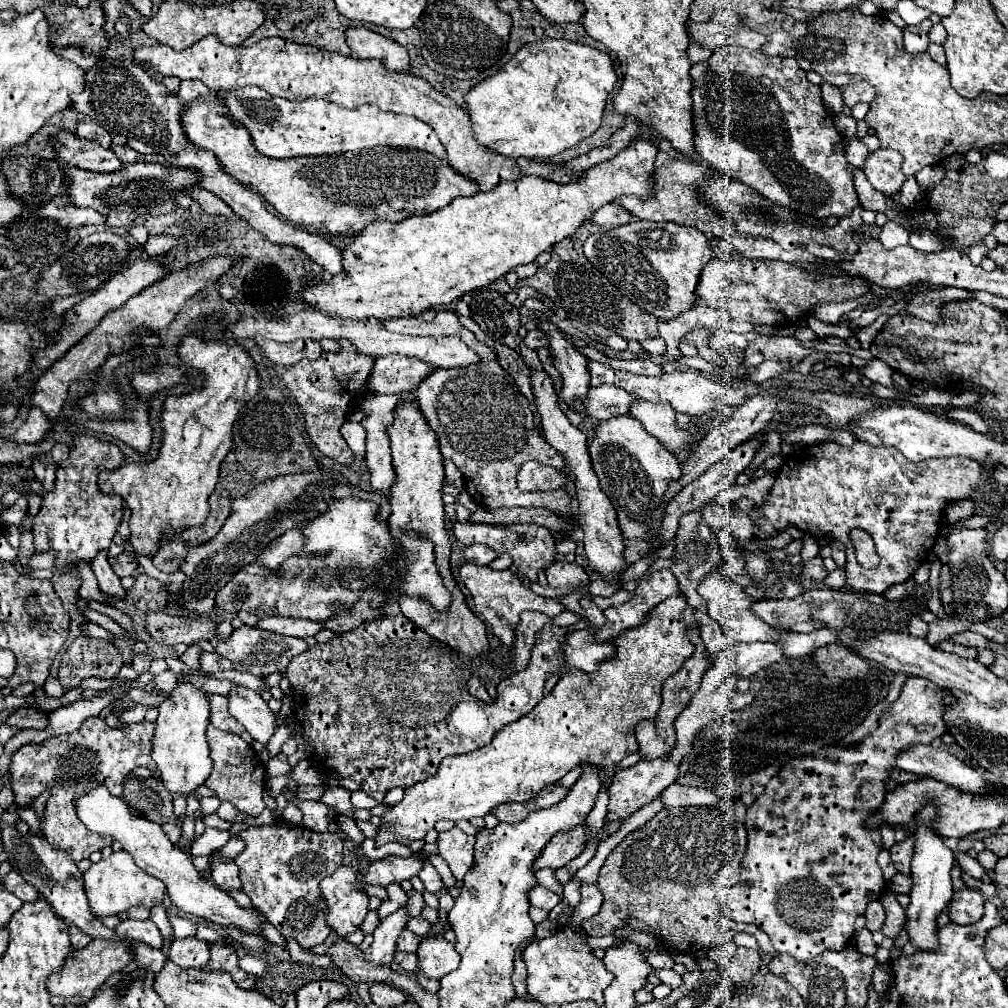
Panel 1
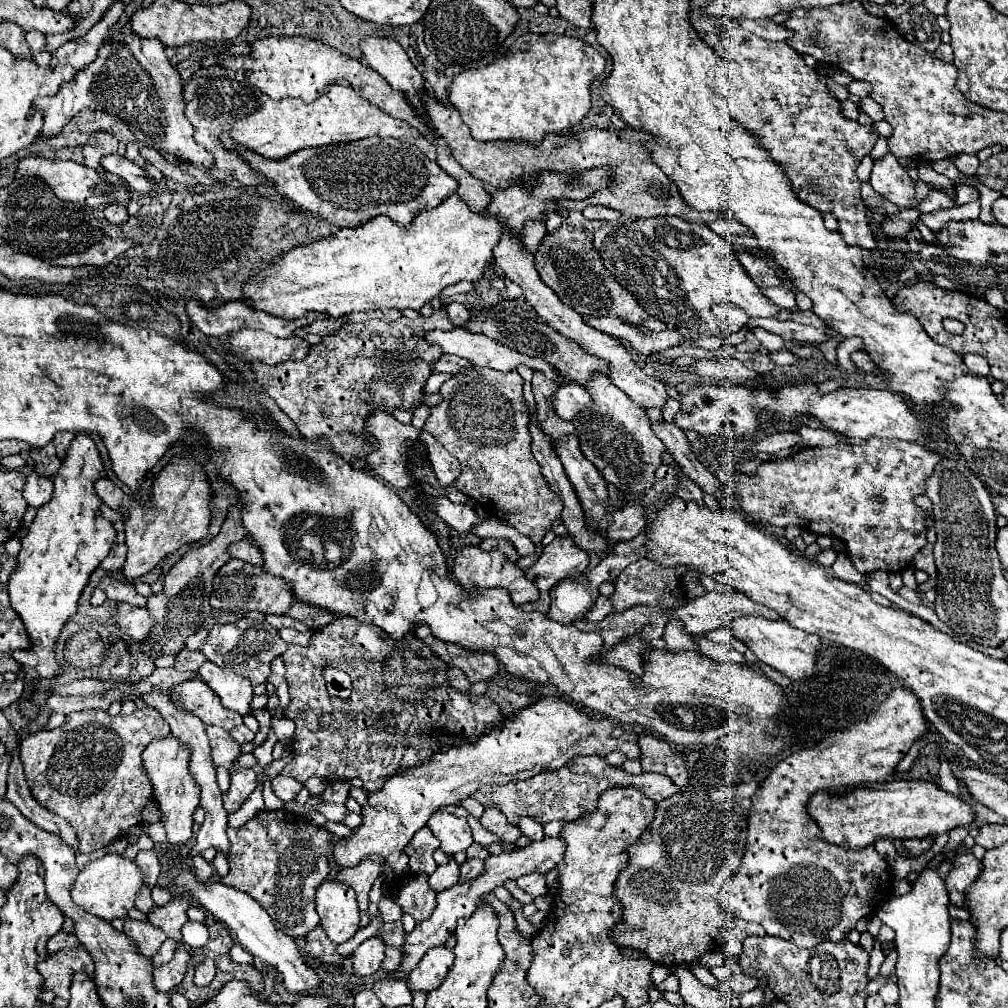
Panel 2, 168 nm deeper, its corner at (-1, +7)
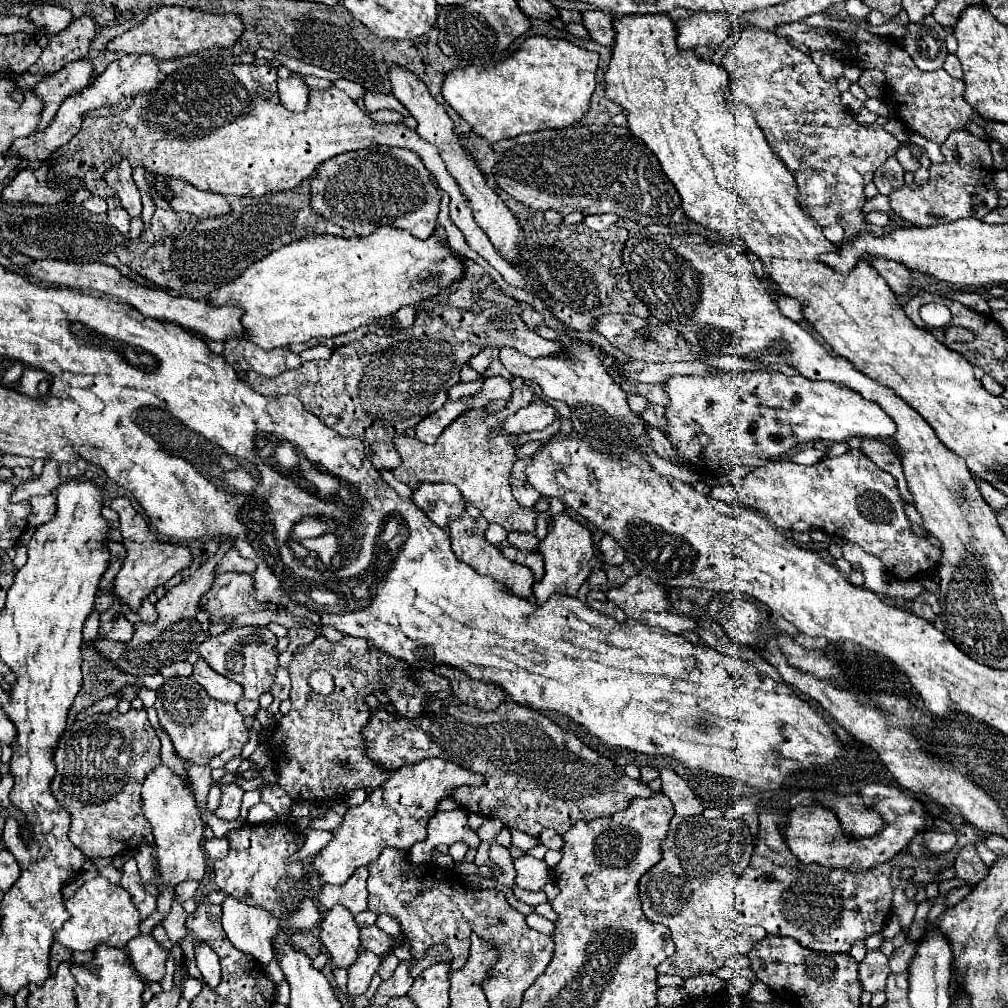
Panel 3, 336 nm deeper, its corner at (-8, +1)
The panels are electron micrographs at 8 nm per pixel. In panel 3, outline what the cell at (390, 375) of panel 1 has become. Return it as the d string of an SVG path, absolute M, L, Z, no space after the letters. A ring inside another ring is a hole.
M485 347L485 349L481 349L473 359L469 359L467 363L469 363L477 373L483 373L495 359L499 359L499 349L497 349L497 347Z

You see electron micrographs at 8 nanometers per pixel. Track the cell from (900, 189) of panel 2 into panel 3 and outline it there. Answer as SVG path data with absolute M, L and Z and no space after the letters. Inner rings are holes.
M955 131L947 137L947 141L941 146L944 156L942 163L932 164L933 177L927 183L927 187L917 185L903 185L901 189L893 191L889 195L891 209L911 225L937 225L937 223L949 223L963 217L975 217L983 219L987 211L997 207L999 191L993 183L993 157L987 141L981 141L973 137L969 131Z

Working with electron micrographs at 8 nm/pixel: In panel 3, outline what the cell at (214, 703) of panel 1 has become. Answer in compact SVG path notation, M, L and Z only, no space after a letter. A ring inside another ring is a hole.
M191 677L167 679L157 689L155 711L159 717L161 729L173 741L177 755L183 761L189 761L193 765L207 765L215 755L219 755L229 747L243 749L243 745L249 739L247 737L249 729L245 727L237 707L231 703L211 699L207 691L203 691L203 687L199 687L199 683L195 683L195 679Z

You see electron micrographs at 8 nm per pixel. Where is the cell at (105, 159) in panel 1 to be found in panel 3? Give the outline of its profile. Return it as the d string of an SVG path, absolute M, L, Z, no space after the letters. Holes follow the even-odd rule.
M171 183L171 187L175 187L175 199L171 199L169 207L175 211L185 211L199 219L215 219L231 213L231 205L223 195L199 191L187 187L187 183Z

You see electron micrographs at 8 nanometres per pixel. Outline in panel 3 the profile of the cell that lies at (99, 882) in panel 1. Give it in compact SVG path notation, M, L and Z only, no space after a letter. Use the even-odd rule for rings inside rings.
M103 877L87 881L73 897L65 901L65 907L71 917L53 937L71 951L93 951L101 943L125 947L135 935L139 935L139 911L135 909L129 893L123 887L113 887Z

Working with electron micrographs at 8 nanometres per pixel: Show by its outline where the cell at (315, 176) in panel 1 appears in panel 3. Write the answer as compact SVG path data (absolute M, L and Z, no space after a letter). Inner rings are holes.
M377 145L337 155L319 165L311 179L311 207L327 221L355 231L359 237L389 225L405 229L417 239L427 239L437 227L439 201L439 189L419 155L399 147Z

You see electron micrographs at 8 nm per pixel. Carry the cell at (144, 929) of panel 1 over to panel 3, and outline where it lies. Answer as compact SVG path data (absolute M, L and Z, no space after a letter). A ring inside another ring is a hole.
M137 935L135 939L131 939L131 943L127 943L127 953L133 967L141 975L145 975L149 983L163 981L167 951L151 935Z

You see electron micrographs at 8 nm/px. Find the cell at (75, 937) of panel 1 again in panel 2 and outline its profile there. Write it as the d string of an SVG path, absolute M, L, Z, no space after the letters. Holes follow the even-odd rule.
M58 931L50 941L48 941L48 949L50 953L56 953L64 947L76 947L80 941L74 937L74 933L66 933L66 931Z

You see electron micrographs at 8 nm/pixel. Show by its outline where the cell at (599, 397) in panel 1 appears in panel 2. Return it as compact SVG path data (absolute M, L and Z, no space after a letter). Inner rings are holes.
M570 381L568 385L560 385L554 393L554 411L560 419L570 421L588 405L592 405L592 397L582 383Z

